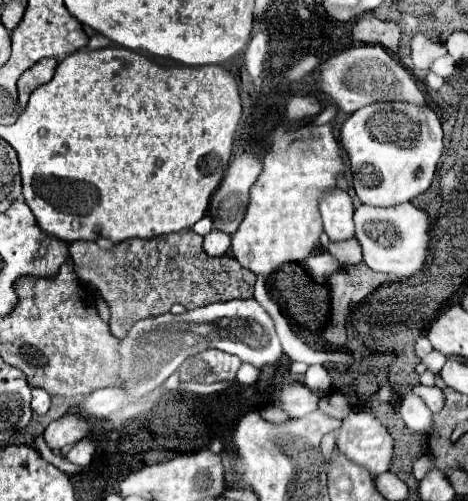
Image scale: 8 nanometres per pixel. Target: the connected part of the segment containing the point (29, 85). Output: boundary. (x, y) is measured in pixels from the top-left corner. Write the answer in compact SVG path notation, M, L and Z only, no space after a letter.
M46 57L22 73L22 77L18 79L18 95L20 95L18 101L22 107L28 103L28 97L36 87L40 87L52 79L56 63L58 63L56 57Z

